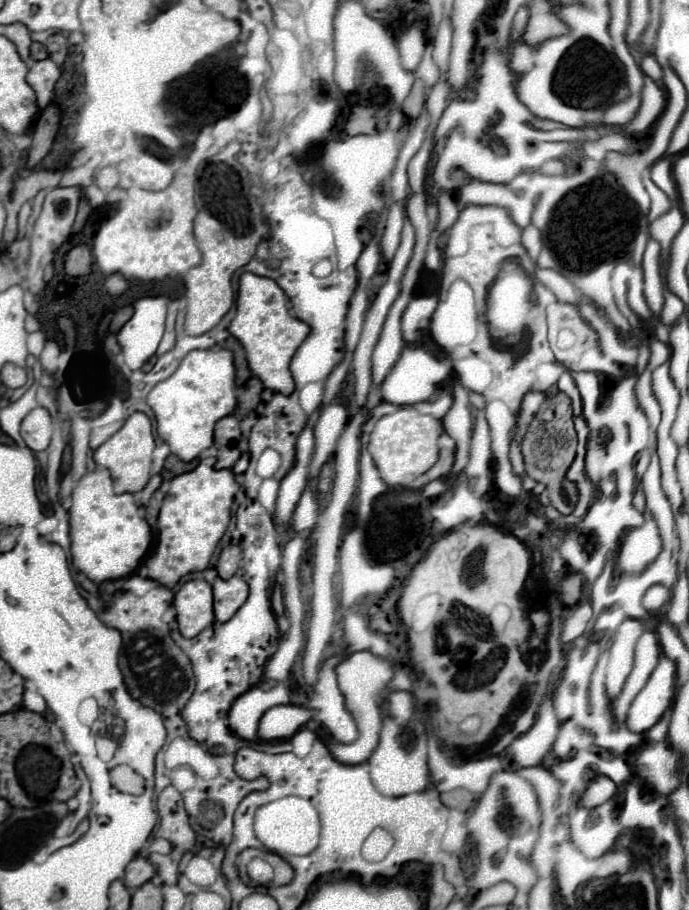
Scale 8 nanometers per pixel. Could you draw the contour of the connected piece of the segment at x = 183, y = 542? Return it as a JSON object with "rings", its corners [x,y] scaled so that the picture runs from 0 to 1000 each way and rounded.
{"rings":[[[293,504],[283,516],[251,525],[237,549],[231,563],[231,589],[210,618],[216,635],[234,640],[237,644],[248,646],[263,633],[283,626],[298,626],[324,585],[329,582],[335,554],[347,532],[335,516],[312,516],[312,504],[306,508],[309,510]]]}

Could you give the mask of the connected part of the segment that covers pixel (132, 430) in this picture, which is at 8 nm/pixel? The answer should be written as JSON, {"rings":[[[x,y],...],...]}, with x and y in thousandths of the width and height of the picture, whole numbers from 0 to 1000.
{"rings":[[[196,453],[190,455],[181,466],[176,468],[176,473],[170,477],[164,477],[155,486],[149,486],[138,499],[135,505],[155,514],[161,519],[164,525],[164,536],[170,543],[179,541],[202,541],[210,536],[210,532],[219,525],[219,499],[225,492],[225,484],[222,484],[222,470],[219,470],[219,462],[208,455],[208,453]]]}

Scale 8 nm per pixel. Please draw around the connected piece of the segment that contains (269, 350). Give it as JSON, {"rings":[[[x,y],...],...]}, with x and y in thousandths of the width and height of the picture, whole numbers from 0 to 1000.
{"rings":[[[364,299],[350,303],[344,321],[344,345],[332,358],[332,365],[353,378],[364,409],[382,420],[388,429],[405,431],[411,435],[419,435],[428,429],[419,398],[437,376],[448,369],[451,360],[419,345],[417,325],[399,308]]]}

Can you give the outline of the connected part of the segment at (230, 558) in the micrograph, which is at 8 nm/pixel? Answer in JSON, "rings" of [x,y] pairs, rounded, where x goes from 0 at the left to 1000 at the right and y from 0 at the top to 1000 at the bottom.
{"rings":[[[329,600],[321,604],[321,611],[318,611],[318,618],[315,618],[315,626],[318,626],[318,633],[324,637],[335,635],[347,624],[347,602],[341,600]]]}

